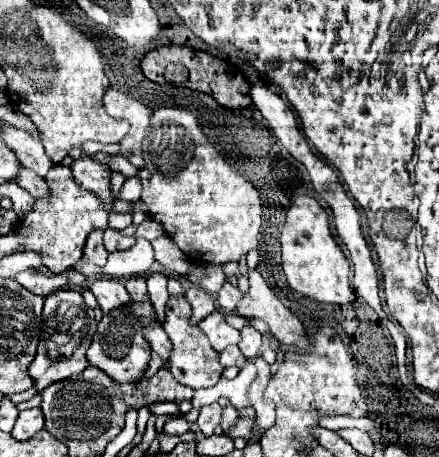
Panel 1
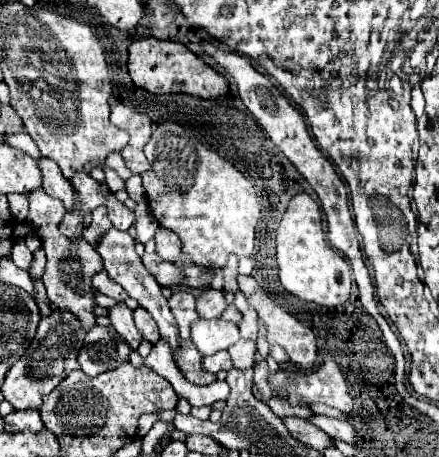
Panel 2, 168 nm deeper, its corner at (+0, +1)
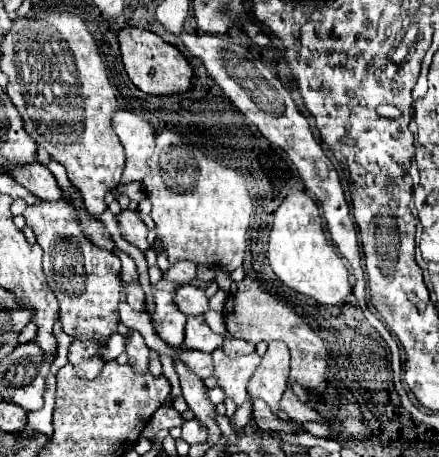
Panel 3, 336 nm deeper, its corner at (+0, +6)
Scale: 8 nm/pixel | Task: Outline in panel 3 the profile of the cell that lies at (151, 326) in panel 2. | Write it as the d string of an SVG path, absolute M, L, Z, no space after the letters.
M132 283L130 287L126 287L126 295L128 295L128 305L136 311L144 311L146 305L144 305L144 291L140 287L140 283Z

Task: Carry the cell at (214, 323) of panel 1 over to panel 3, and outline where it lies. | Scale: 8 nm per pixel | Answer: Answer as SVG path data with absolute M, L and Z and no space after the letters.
M188 317L186 319L186 333L184 333L184 345L188 349L196 349L202 353L212 353L222 345L224 335L214 333L202 317Z

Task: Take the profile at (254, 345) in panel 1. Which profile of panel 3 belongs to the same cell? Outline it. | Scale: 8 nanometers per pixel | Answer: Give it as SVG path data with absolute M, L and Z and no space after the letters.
M216 349L212 353L214 359L214 377L218 379L218 387L224 391L226 399L232 399L236 407L240 407L246 399L246 385L256 367L260 365L260 357L256 353L242 355L236 359L228 359L222 349Z

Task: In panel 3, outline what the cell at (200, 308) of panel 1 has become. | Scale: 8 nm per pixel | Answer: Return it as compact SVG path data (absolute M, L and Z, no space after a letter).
M154 291L154 301L156 301L156 311L152 315L152 323L156 335L164 343L172 347L180 347L186 317L184 313L178 313L178 307L174 305L174 293Z

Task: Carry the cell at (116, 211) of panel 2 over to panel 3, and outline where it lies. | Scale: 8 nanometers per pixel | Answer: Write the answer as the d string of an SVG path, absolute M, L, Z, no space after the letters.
M122 211L120 215L118 215L118 221L120 221L120 233L122 233L122 237L128 241L128 243L132 243L132 245L136 245L144 255L146 255L146 251L148 251L148 247L150 247L150 243L146 241L146 235L148 235L148 227L140 221L140 217L136 215L136 211Z

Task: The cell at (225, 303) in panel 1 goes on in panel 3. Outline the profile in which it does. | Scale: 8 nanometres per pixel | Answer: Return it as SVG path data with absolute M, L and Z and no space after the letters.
M182 285L180 289L176 289L174 303L184 315L204 315L210 309L204 289L194 285Z

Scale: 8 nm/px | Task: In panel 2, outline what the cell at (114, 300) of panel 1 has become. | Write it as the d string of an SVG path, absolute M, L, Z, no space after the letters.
M118 302L116 306L112 306L108 310L108 318L110 318L112 326L116 328L116 332L130 344L132 350L136 350L140 346L140 342L142 342L142 336L140 336L140 332L134 326L132 310L124 302Z

